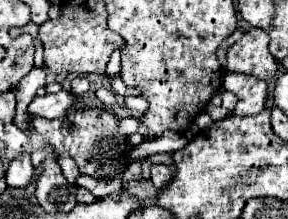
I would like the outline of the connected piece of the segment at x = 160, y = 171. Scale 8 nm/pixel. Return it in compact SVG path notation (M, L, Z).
M154 164L150 172L152 172L152 174L150 174L150 180L152 180L152 184L154 184L156 188L162 188L164 184L168 184L168 182L172 180L172 172L170 172L164 164Z

